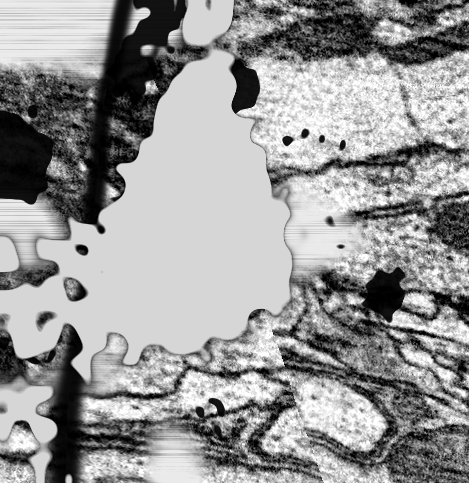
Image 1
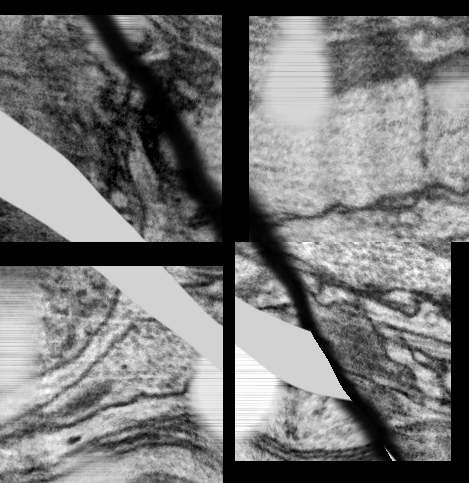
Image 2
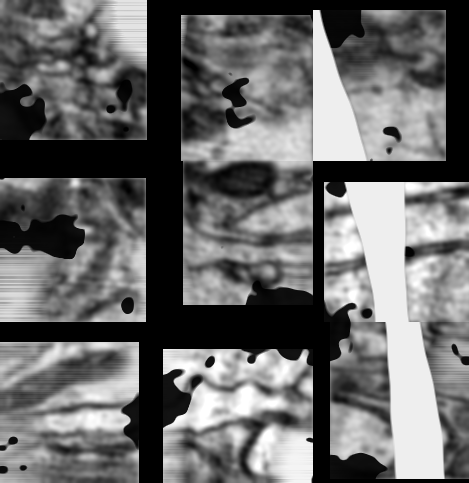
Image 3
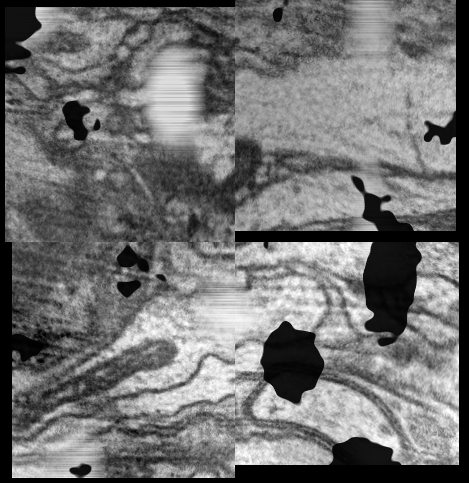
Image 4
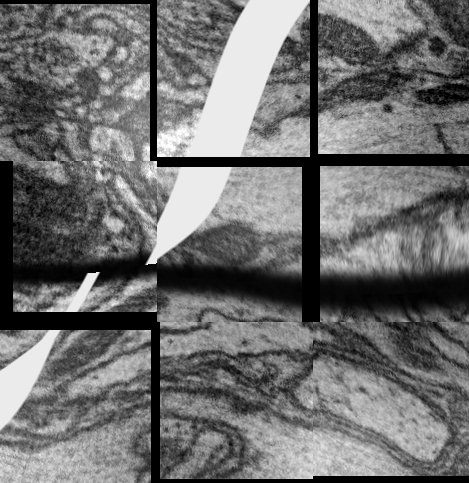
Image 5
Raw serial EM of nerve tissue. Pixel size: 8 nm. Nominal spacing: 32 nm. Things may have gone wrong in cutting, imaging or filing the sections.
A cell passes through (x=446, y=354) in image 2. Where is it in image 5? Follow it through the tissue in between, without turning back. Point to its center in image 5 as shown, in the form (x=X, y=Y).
(x=466, y=335)

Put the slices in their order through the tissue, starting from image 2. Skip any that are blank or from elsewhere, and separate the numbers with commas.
2, 1, 5, 3, 4

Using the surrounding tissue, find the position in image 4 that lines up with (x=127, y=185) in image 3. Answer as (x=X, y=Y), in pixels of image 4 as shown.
(x=162, y=174)

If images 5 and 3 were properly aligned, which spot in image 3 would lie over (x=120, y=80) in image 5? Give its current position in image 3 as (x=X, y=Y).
(x=105, y=39)

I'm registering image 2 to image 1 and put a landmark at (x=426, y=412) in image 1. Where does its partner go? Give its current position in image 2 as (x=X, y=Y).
(x=399, y=409)

